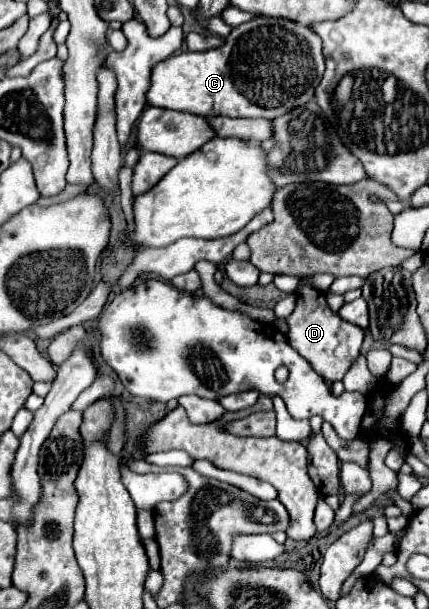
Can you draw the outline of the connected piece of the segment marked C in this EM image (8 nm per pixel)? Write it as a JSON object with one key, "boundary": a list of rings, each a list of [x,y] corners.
{"boundary":[[[257,16],[257,20],[249,20],[249,22],[243,22],[239,24],[237,28],[231,30],[231,34],[225,38],[225,44],[219,46],[219,48],[213,48],[213,50],[205,50],[205,52],[181,52],[181,54],[175,54],[163,62],[159,62],[155,68],[153,68],[153,74],[151,74],[151,88],[147,92],[147,102],[151,106],[159,106],[159,108],[169,108],[169,110],[183,110],[183,112],[193,112],[193,114],[199,114],[199,116],[231,116],[231,118],[279,118],[287,112],[291,112],[295,106],[303,106],[307,104],[313,94],[315,94],[315,88],[319,86],[321,78],[323,78],[323,72],[325,72],[325,60],[323,60],[323,44],[321,44],[321,38],[309,28],[309,26],[303,26],[303,24],[297,24],[297,22],[291,22],[291,20],[285,20],[285,18],[267,18],[267,16]]]}

